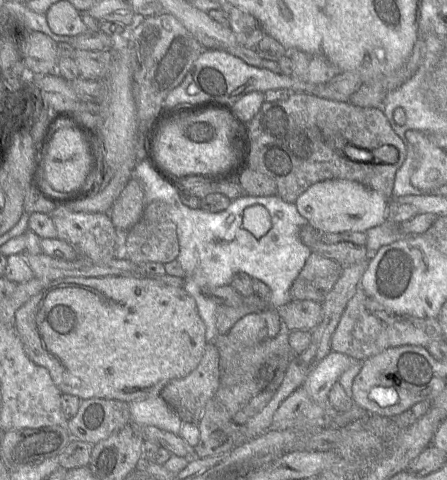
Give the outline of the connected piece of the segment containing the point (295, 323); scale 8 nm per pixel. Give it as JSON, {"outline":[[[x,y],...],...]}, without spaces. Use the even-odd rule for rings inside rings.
{"outline":[[[292,300],[280,307],[278,314],[288,331],[312,332],[321,321],[322,304],[312,300]]]}

